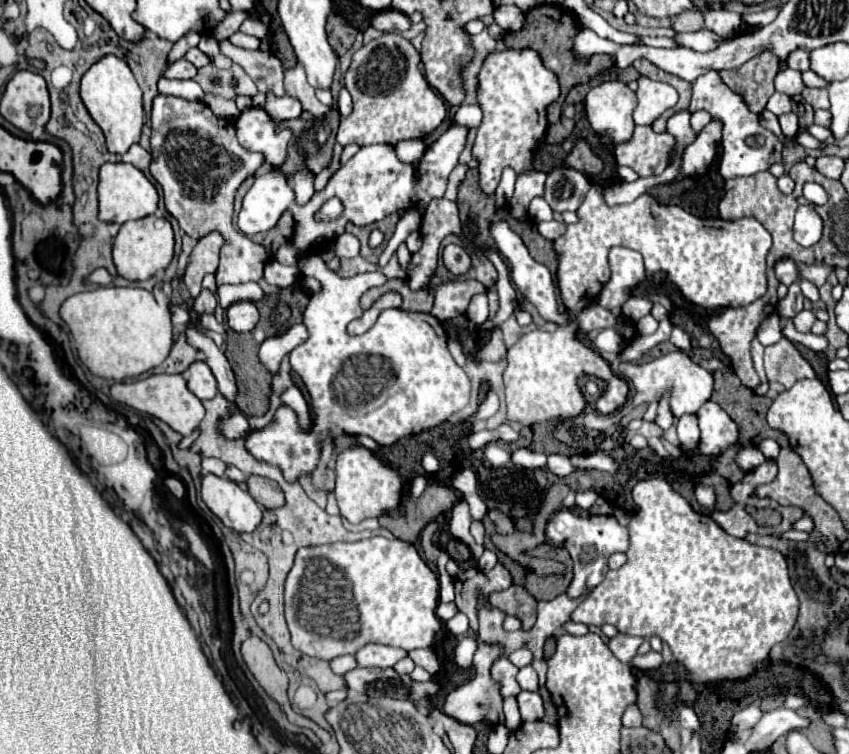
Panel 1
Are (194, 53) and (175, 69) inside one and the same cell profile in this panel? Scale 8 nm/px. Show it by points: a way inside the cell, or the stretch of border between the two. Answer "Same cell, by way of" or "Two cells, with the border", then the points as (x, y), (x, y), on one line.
Two cells, with the border (184, 58), (185, 60), (191, 62), (191, 64), (193, 64), (193, 66), (195, 66), (195, 68), (198, 69)

